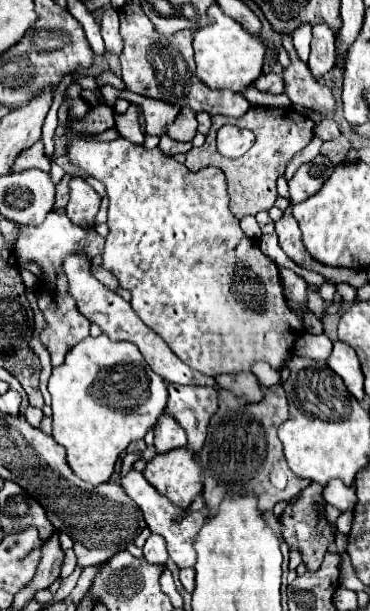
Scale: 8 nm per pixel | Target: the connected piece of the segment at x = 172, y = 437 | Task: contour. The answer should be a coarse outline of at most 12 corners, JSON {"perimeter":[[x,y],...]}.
{"perimeter":[[171,416],[155,424],[155,452],[187,446],[187,434]]}

